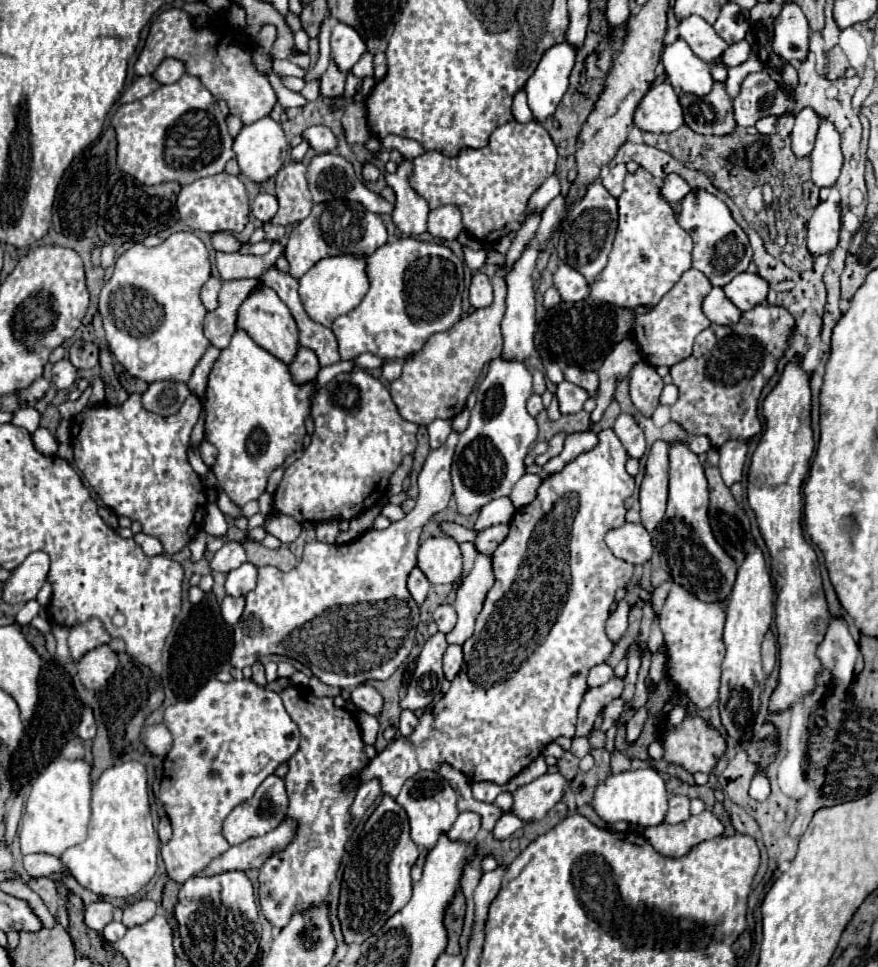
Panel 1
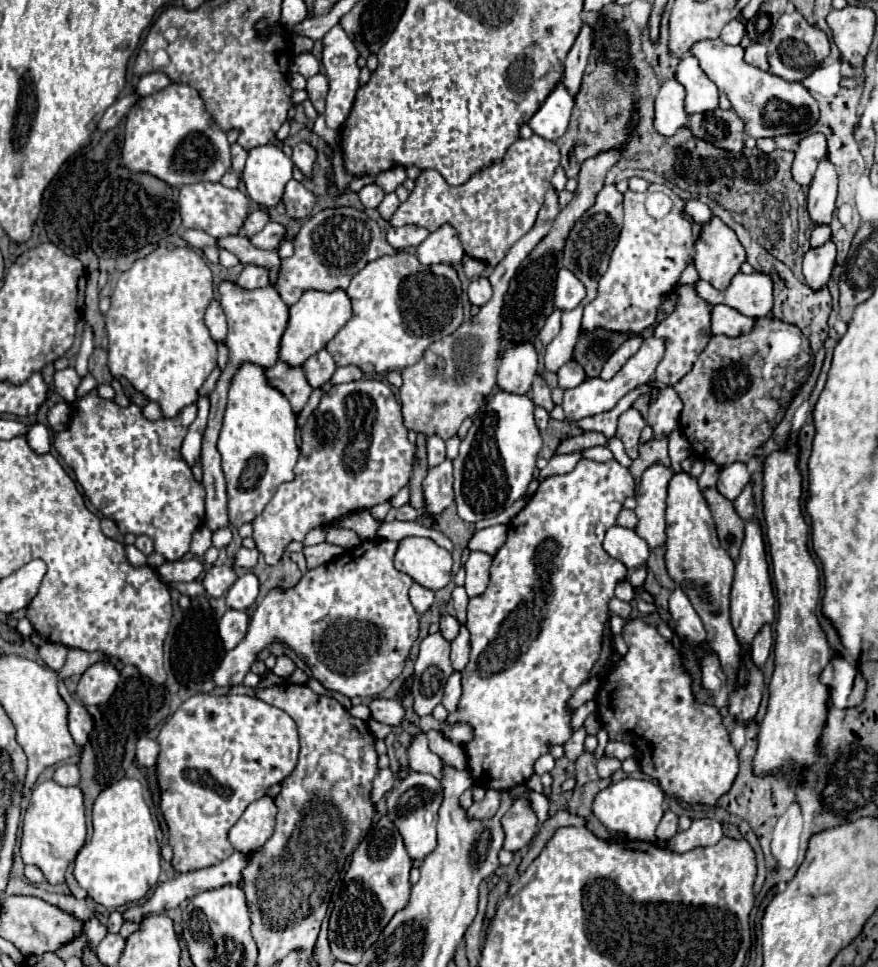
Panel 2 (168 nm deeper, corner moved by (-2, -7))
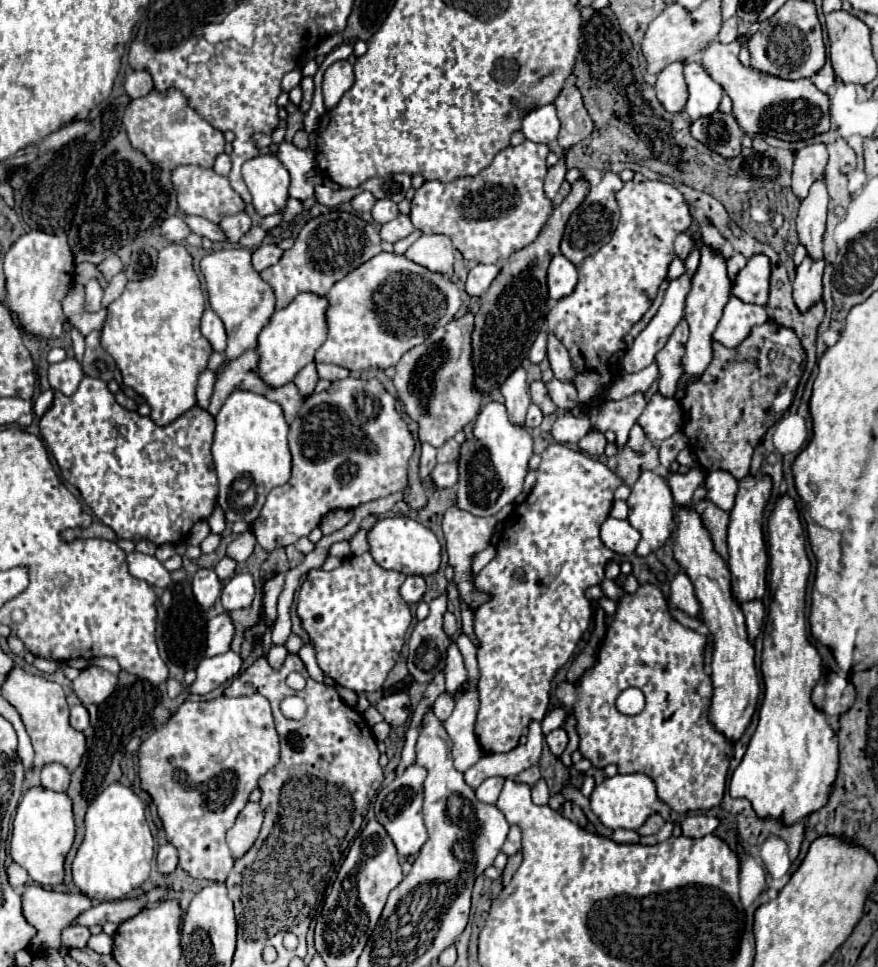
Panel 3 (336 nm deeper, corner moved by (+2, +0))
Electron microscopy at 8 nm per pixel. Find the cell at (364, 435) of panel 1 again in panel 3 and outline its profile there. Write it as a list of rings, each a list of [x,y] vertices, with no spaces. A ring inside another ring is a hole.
[[[356,377],[334,381],[330,389],[306,397],[298,417],[290,425],[288,443],[292,451],[292,477],[288,483],[274,487],[268,493],[258,519],[252,523],[252,533],[256,535],[258,545],[262,545],[266,551],[292,545],[300,537],[306,537],[314,527],[318,527],[320,519],[328,511],[356,509],[362,503],[402,491],[408,479],[408,459],[414,453],[414,437],[396,411],[396,399],[378,379]]]

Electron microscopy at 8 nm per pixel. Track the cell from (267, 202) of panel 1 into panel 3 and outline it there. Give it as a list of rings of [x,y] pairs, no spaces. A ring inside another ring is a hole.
[[[246,211],[242,213],[236,213],[236,215],[228,215],[220,221],[220,227],[224,229],[226,237],[228,237],[228,243],[238,243],[240,237],[244,233],[248,233],[248,229],[252,227],[252,219],[248,217]]]

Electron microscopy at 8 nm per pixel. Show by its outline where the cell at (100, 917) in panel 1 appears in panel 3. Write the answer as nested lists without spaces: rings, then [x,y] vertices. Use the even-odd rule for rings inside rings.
[[[70,925],[62,931],[62,941],[68,947],[86,947],[88,939],[90,939],[90,929],[88,927],[78,927],[78,925]]]

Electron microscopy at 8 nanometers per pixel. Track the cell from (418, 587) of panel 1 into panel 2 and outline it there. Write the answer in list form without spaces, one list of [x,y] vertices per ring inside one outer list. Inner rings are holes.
[[[412,584],[412,588],[410,588],[410,602],[412,602],[412,606],[414,606],[414,610],[418,614],[424,614],[434,602],[434,592],[426,590],[424,586]]]

